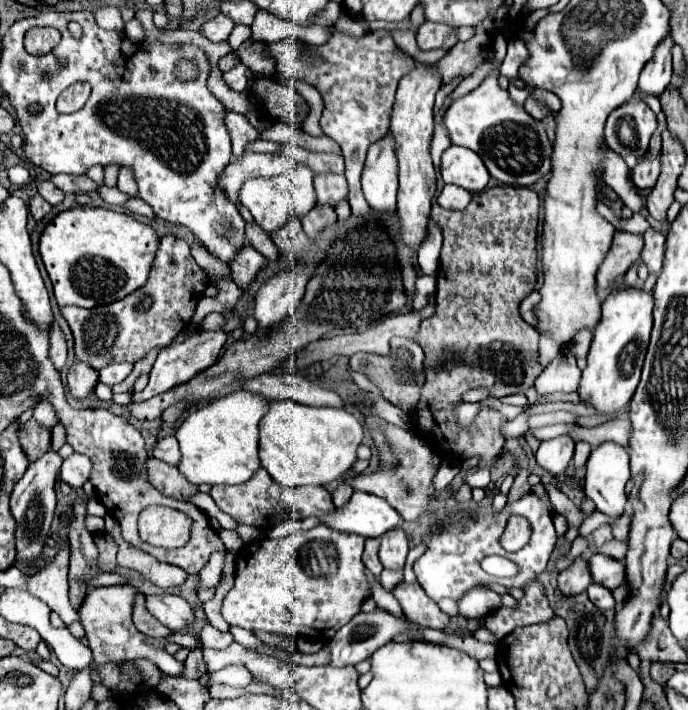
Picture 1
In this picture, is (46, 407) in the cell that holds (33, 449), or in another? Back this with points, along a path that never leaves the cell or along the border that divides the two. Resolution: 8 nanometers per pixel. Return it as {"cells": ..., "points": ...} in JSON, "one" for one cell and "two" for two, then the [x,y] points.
{"cells":"two","points":[[33,417],[38,422],[38,425],[44,426],[46,429],[52,429]]}

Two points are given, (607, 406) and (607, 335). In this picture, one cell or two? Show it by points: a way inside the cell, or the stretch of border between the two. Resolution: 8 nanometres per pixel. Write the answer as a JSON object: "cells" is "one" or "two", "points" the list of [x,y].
{"cells":"one","points":[[607,371]]}

